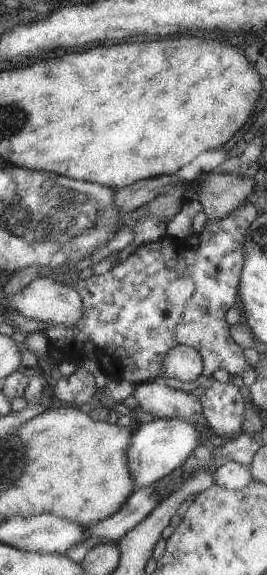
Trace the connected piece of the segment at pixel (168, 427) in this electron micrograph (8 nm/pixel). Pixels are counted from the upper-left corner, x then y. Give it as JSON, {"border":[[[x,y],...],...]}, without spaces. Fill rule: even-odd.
{"border":[[[155,418],[148,423],[134,424],[130,442],[126,444],[126,460],[129,460],[127,468],[130,469],[134,480],[132,490],[146,488],[168,477],[197,447],[204,430],[208,428],[202,424],[192,424],[188,420],[178,418]]]}

